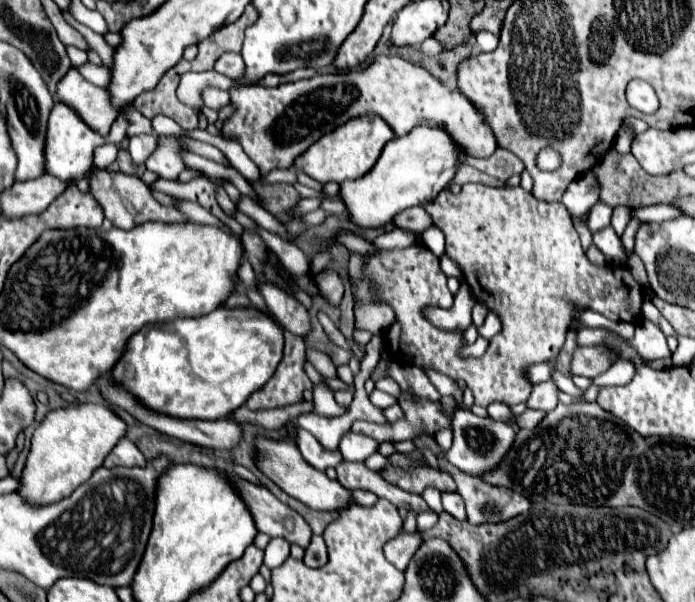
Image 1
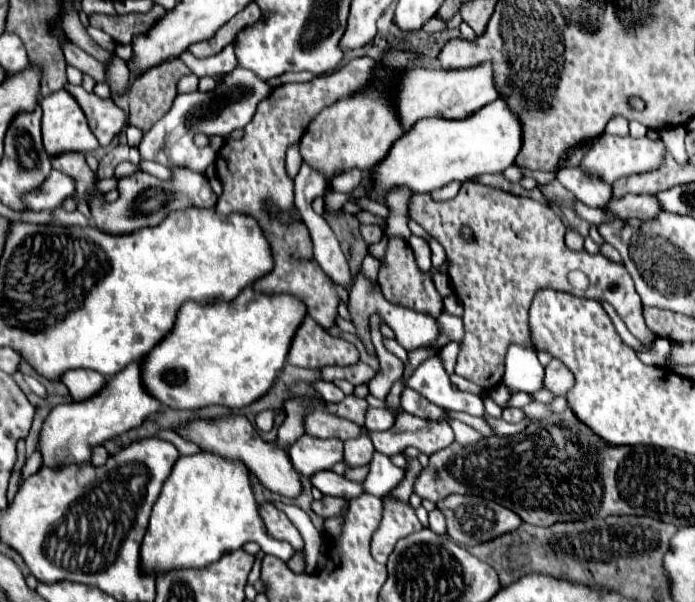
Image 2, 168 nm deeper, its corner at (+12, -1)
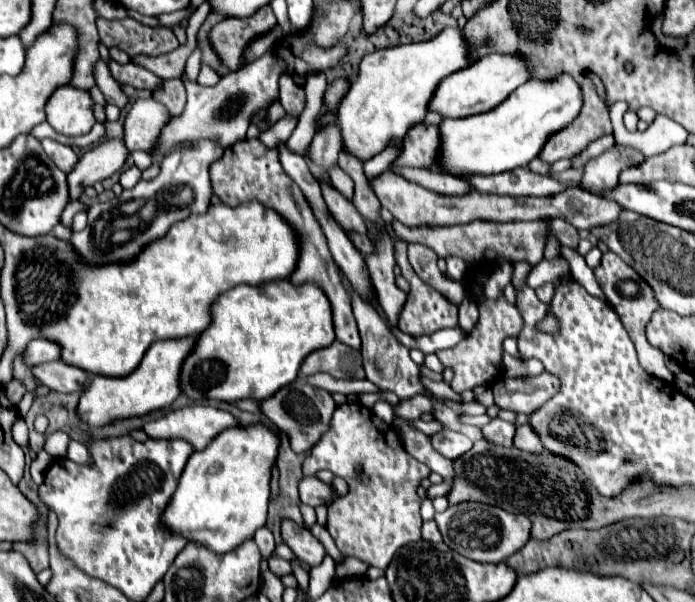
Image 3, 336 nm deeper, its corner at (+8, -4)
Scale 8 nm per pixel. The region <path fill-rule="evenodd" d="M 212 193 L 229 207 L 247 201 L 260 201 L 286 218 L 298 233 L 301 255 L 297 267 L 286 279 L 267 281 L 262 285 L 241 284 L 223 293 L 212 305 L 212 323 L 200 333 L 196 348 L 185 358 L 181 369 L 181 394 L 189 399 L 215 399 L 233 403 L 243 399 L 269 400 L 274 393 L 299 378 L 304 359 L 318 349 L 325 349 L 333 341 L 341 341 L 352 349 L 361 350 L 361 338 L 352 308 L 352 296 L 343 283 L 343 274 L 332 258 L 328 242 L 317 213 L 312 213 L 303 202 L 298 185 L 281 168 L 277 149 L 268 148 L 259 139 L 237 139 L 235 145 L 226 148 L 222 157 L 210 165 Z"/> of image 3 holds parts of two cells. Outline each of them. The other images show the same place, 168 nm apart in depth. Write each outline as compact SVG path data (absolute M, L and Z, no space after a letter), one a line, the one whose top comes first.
M237 139L235 145L226 148L222 157L210 165L210 184L212 193L229 207L235 207L247 201L260 201L265 207L274 209L286 218L298 233L301 255L297 267L290 276L292 284L302 284L308 281L316 282L322 287L330 301L333 314L336 340L352 349L361 350L361 338L352 308L352 296L343 283L343 274L332 258L328 242L317 213L312 213L303 202L303 193L298 185L281 168L277 149L268 148L259 139Z
M290 278L267 281L262 285L241 284L223 293L212 305L212 323L200 333L196 348L185 358L181 369L181 394L189 399L215 399L233 403L243 399L269 400L274 393L299 378L304 359L336 340L332 307L316 282L292 284Z

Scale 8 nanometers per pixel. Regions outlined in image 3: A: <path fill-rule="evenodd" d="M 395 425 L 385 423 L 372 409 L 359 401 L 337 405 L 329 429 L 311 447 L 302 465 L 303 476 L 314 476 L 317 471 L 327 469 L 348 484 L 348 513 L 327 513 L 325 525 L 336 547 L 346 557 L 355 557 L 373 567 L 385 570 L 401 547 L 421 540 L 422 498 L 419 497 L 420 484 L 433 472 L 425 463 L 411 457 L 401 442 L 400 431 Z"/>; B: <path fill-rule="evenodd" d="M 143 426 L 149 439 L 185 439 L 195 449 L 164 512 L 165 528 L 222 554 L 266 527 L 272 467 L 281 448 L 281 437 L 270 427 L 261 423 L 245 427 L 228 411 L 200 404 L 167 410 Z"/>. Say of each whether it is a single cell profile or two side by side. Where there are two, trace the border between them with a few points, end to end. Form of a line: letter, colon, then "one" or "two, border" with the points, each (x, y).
A: one
B: two, border (239, 425), (224, 428), (203, 448), (195, 451)

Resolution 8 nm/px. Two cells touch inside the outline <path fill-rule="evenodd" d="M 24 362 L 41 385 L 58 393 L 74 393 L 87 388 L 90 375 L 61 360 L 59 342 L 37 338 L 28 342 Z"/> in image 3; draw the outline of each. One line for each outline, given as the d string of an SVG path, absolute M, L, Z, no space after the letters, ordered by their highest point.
M37 338L29 341L23 359L28 367L61 360L59 342L49 338Z
M62 360L29 366L32 375L41 385L58 393L74 393L87 388L90 375Z

